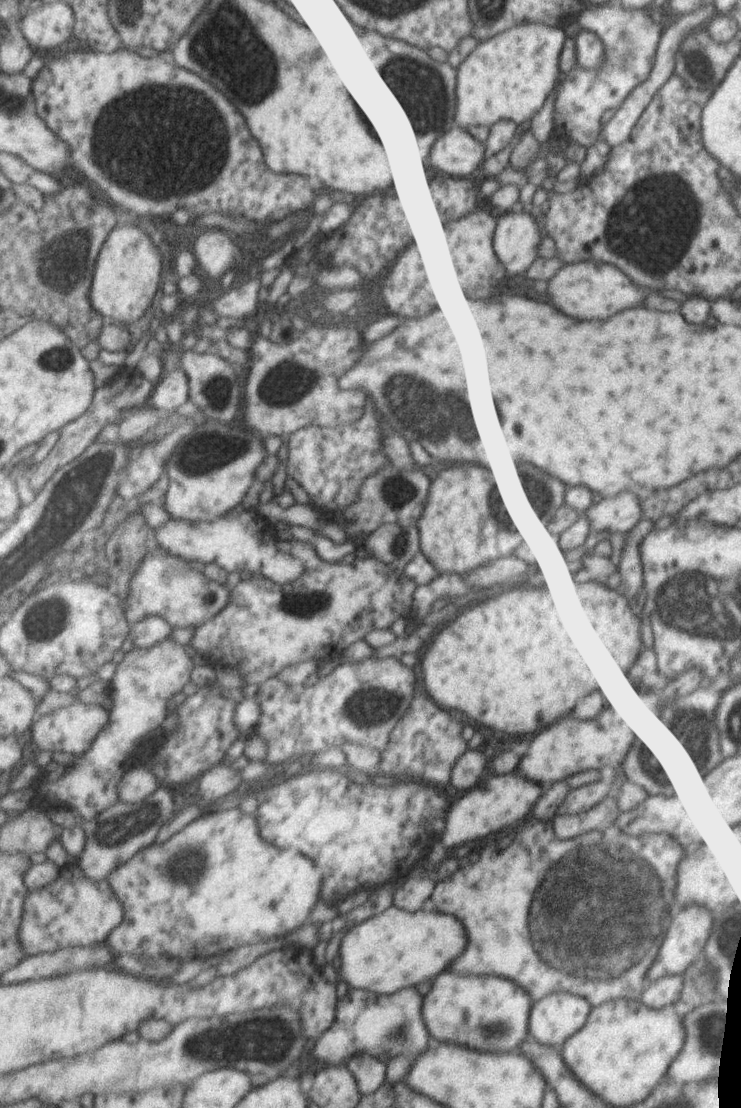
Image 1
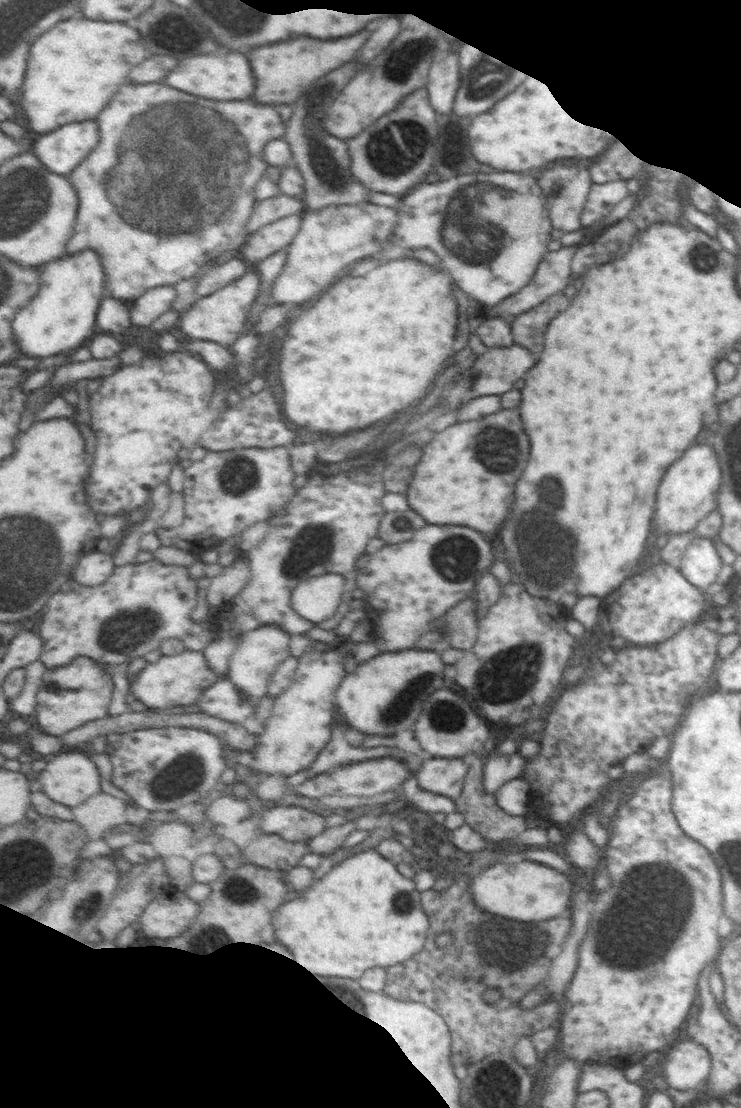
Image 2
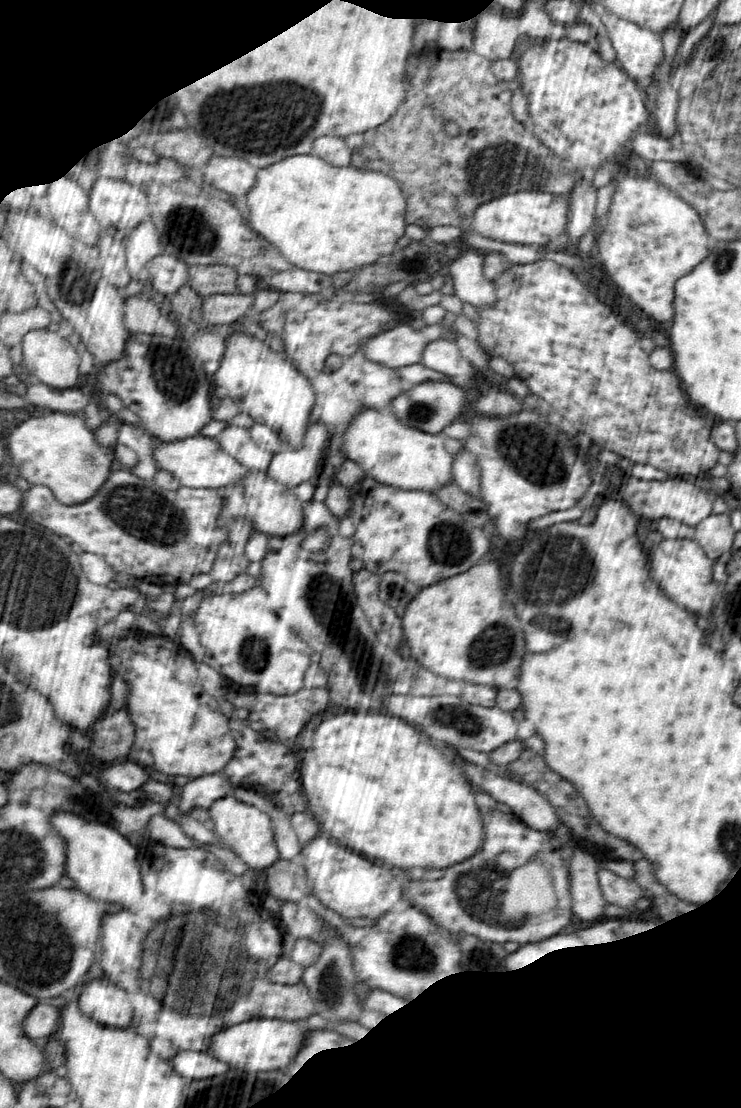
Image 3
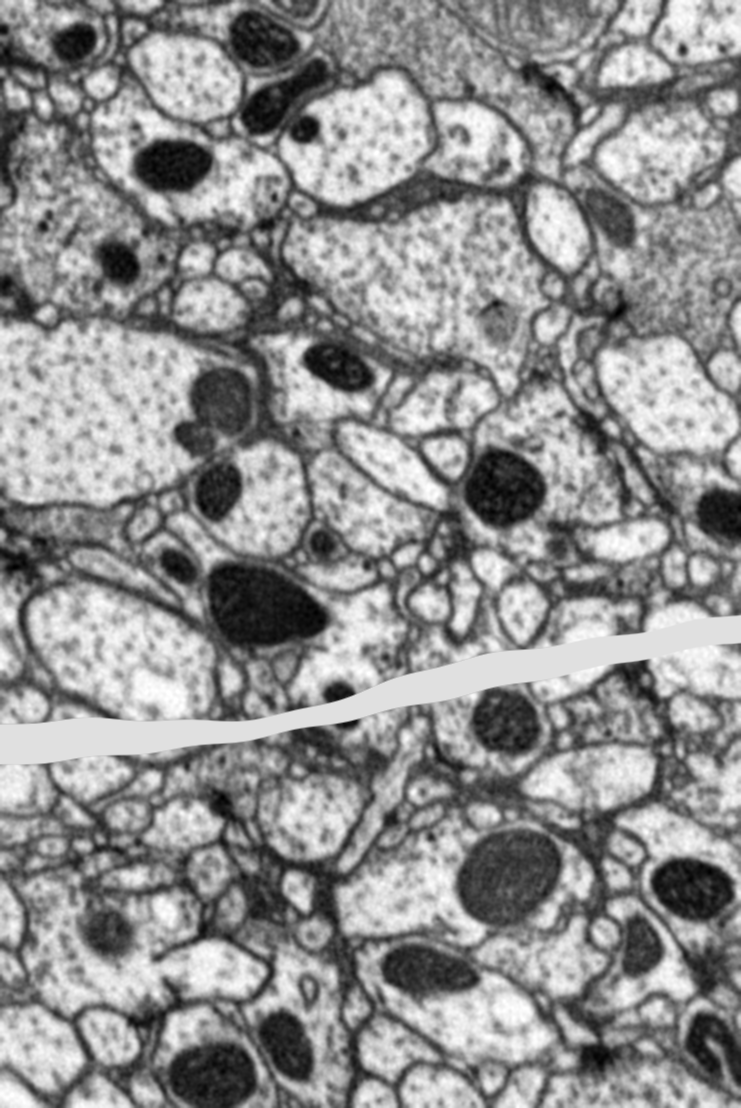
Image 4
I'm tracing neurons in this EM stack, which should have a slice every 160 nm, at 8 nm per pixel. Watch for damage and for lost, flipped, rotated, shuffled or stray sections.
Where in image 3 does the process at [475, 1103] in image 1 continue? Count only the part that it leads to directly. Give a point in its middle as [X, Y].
[0, 1019]

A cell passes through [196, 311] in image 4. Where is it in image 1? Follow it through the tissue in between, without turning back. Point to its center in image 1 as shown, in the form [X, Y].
[592, 290]

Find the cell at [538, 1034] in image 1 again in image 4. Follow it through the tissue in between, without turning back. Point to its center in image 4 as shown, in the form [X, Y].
[112, 1040]

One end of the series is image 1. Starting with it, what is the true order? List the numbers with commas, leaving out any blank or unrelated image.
1, 2, 3, 4

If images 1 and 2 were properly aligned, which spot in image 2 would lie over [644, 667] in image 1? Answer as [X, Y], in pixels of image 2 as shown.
[397, 271]

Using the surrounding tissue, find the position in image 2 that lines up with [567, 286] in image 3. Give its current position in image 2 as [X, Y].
[574, 814]

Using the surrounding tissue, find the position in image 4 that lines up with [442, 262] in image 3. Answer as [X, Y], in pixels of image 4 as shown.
[576, 329]

